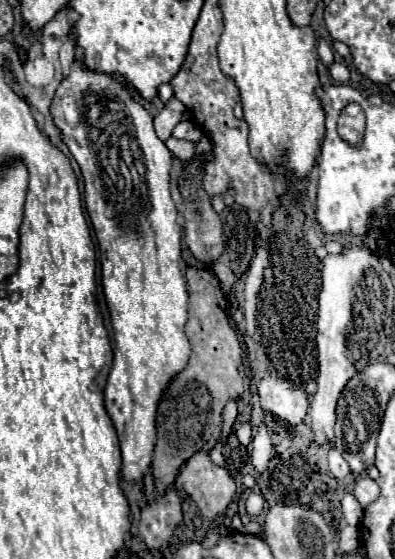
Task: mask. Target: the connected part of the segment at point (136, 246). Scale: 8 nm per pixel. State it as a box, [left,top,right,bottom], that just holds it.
[51,60,189,480]

